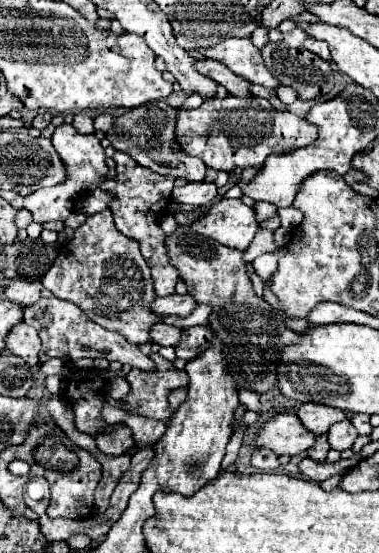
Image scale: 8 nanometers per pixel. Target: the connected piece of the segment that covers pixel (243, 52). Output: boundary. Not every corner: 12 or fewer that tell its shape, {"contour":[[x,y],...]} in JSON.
{"contour":[[227,38],[199,50],[227,64],[253,84],[277,90],[281,82],[267,70],[249,38]]}

